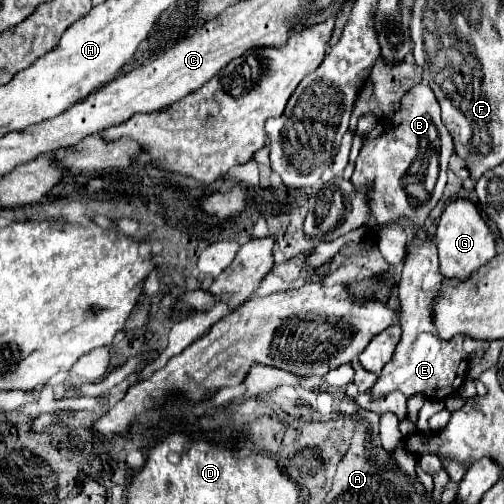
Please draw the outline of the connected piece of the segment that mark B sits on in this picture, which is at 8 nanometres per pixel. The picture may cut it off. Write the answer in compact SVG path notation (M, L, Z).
M419 83L403 97L399 111L381 119L377 127L363 137L351 183L367 195L369 209L379 223L405 217L413 227L423 227L429 211L443 195L451 155L453 141L441 121L439 101L427 83Z

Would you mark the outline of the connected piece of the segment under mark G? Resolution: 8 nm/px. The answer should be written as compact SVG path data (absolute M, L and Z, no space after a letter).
M453 199L447 203L435 233L437 249L439 249L439 263L441 273L445 277L457 277L457 279L469 279L481 265L489 263L495 257L495 237L487 223L481 219L477 207L469 199Z

